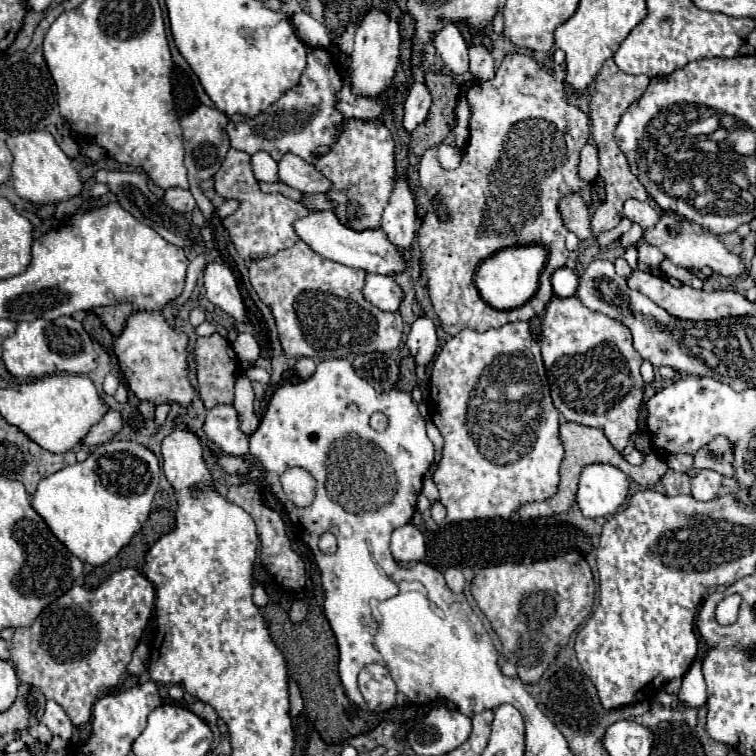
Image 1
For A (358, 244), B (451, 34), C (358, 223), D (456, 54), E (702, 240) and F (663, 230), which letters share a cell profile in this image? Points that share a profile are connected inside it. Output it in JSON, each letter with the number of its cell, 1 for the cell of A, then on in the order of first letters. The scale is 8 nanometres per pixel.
{"A":1,"B":2,"C":3,"D":2,"E":4,"F":4}

